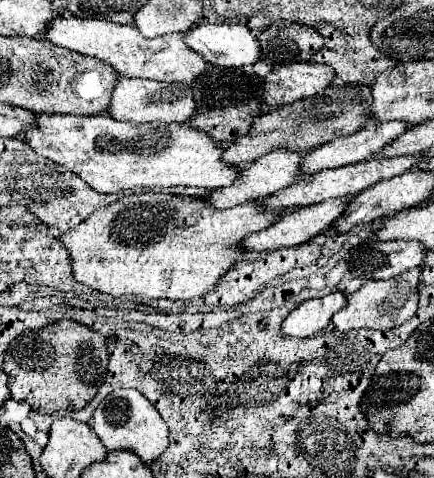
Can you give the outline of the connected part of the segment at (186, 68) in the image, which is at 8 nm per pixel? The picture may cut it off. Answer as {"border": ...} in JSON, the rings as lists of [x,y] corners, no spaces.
{"border":[[[63,16],[53,22],[49,32],[43,36],[45,40],[75,50],[83,56],[93,56],[99,60],[109,62],[121,76],[127,78],[149,78],[149,80],[161,80],[161,82],[195,82],[205,70],[211,66],[199,52],[191,50],[185,44],[185,34],[165,34],[161,38],[145,38],[141,32],[137,32],[135,24],[113,24],[107,20],[85,20],[77,16]]]}

